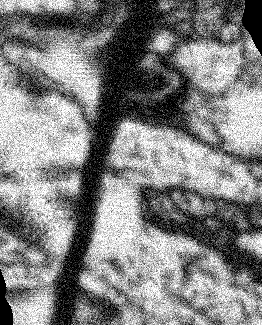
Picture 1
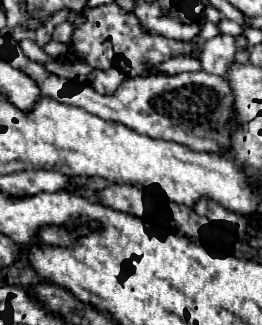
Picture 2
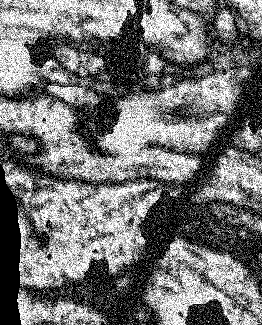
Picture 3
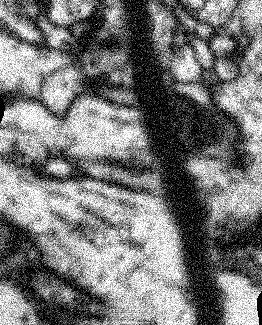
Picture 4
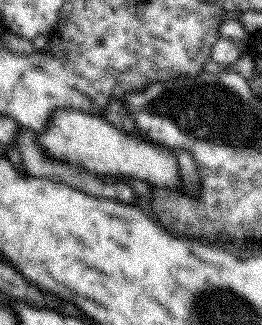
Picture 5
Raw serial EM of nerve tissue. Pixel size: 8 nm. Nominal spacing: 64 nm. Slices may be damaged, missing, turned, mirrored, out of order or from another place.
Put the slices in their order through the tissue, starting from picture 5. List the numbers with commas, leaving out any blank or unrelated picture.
5, 4, 2, 1, 3

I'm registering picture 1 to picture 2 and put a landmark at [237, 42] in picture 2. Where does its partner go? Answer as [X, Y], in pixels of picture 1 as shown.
[201, 23]

